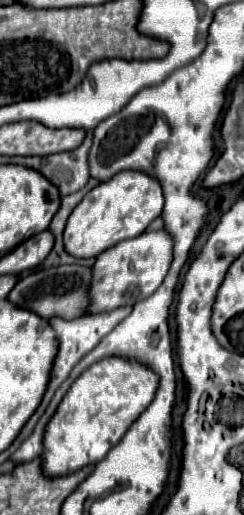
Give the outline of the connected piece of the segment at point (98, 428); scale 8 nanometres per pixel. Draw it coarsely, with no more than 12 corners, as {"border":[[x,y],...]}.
{"border":[[124,358],[84,370],[44,428],[42,468],[102,460],[158,376]]}

